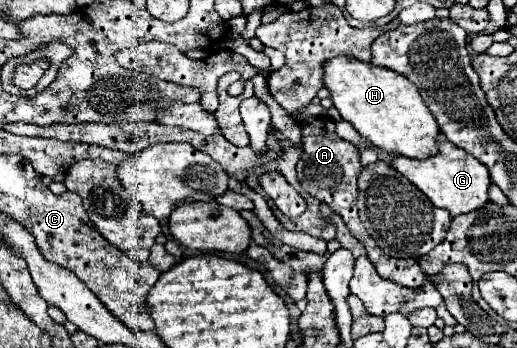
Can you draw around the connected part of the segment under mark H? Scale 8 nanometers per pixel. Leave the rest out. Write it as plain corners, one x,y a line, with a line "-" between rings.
336,56
328,60
326,88
332,94
332,102
340,116
348,120
362,138
372,146
406,158
430,158
438,152
440,128
428,106
424,104
416,86
394,70
364,64
348,56

